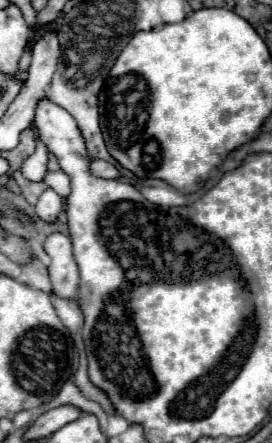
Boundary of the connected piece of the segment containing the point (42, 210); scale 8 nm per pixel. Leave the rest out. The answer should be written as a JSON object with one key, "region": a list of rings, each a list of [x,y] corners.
{"region":[[[44,190],[38,204],[36,204],[36,216],[44,222],[56,222],[58,214],[64,208],[64,200],[54,190]]]}

